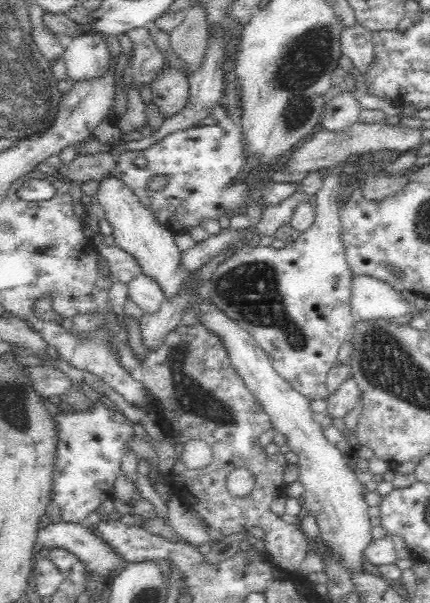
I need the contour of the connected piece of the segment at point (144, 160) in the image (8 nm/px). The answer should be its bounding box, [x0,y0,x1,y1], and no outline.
[111,95,251,235]

